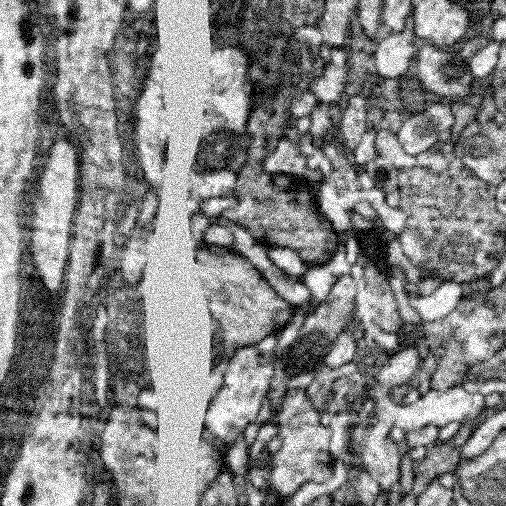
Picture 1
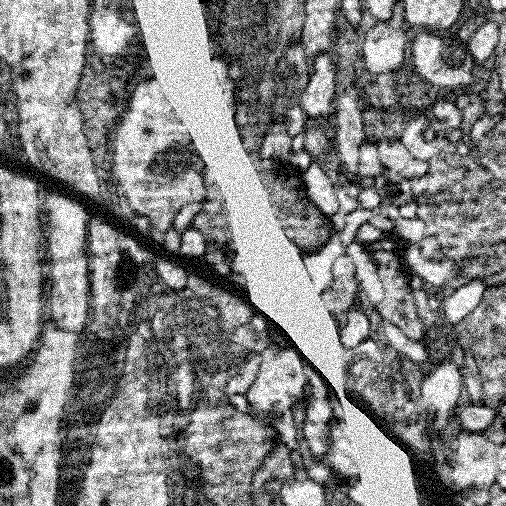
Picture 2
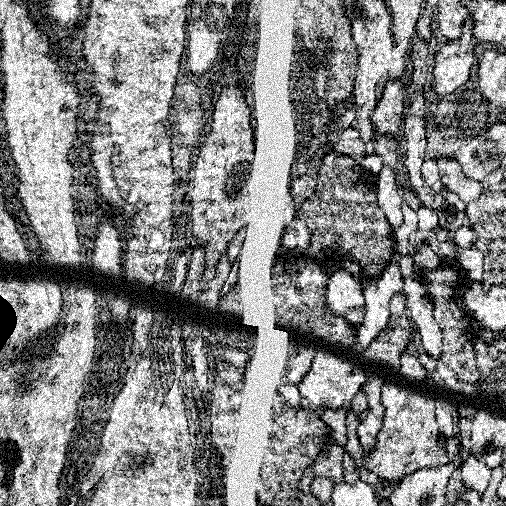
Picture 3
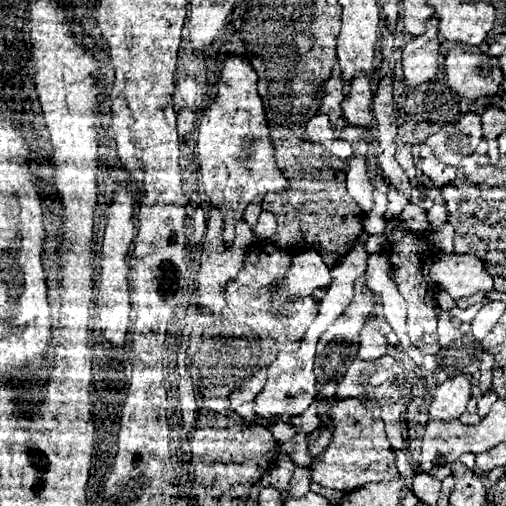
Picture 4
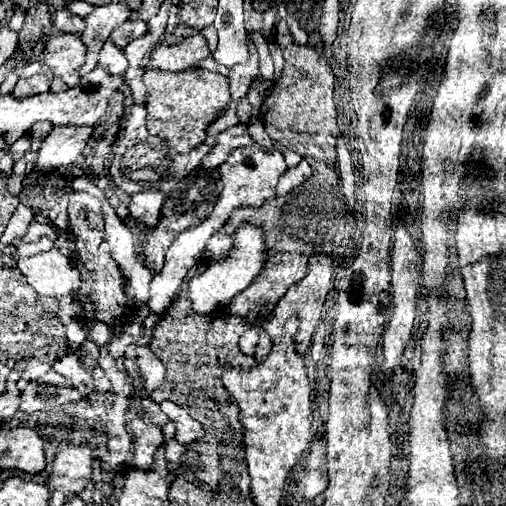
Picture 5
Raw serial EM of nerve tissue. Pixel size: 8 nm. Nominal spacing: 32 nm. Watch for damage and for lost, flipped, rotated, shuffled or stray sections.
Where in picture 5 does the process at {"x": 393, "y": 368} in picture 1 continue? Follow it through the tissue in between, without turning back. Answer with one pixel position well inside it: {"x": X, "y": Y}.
{"x": 62, "y": 147}

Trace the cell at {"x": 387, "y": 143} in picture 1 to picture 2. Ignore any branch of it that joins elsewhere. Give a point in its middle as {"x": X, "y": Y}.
{"x": 394, "y": 156}

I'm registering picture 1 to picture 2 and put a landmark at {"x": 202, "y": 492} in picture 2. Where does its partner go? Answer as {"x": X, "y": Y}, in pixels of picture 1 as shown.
{"x": 109, "y": 503}

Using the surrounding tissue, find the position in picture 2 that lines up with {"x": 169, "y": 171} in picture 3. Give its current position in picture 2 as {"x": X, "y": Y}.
{"x": 85, "y": 150}

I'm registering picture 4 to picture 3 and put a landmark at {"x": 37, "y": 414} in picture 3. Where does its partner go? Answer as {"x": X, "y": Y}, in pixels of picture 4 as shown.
{"x": 55, "y": 423}

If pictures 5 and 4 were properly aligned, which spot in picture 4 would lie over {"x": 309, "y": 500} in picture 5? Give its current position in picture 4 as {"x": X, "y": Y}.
{"x": 190, "y": 76}

